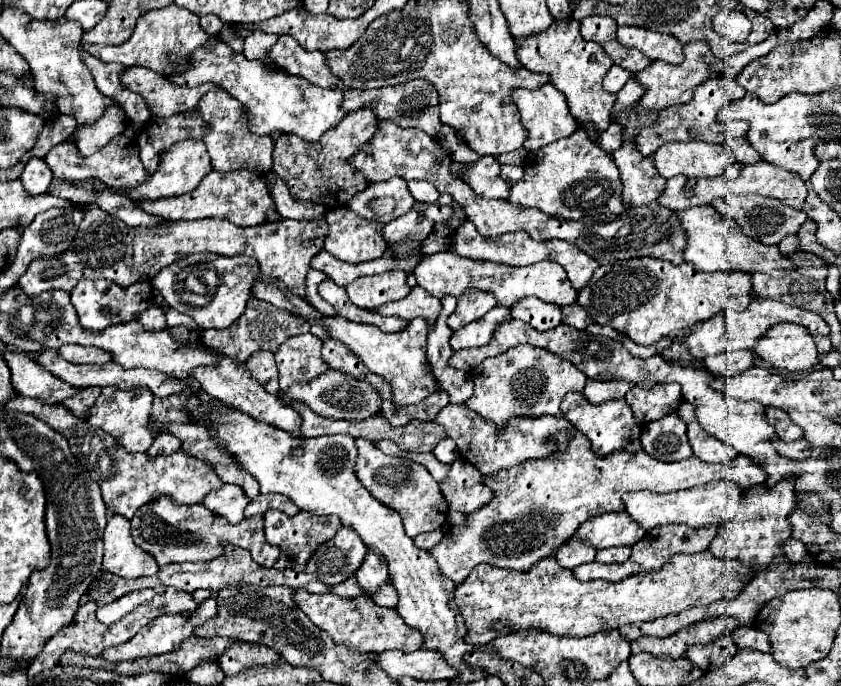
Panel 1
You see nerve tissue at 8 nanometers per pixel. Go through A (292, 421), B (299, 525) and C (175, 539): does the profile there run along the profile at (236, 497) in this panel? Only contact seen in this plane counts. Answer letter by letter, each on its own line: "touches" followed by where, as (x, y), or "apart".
A: apart
B: apart
C: touches (220, 515)

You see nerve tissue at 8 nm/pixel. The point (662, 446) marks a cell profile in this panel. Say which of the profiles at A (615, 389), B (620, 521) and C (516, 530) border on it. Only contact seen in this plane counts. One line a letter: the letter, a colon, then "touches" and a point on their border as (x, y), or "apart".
A: apart
B: apart
C: touches (665, 461)

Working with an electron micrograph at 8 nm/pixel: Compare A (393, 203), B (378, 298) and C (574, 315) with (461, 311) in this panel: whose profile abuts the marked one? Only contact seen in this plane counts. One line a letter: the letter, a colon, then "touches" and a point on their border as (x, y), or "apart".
A: apart
B: apart
C: apart

